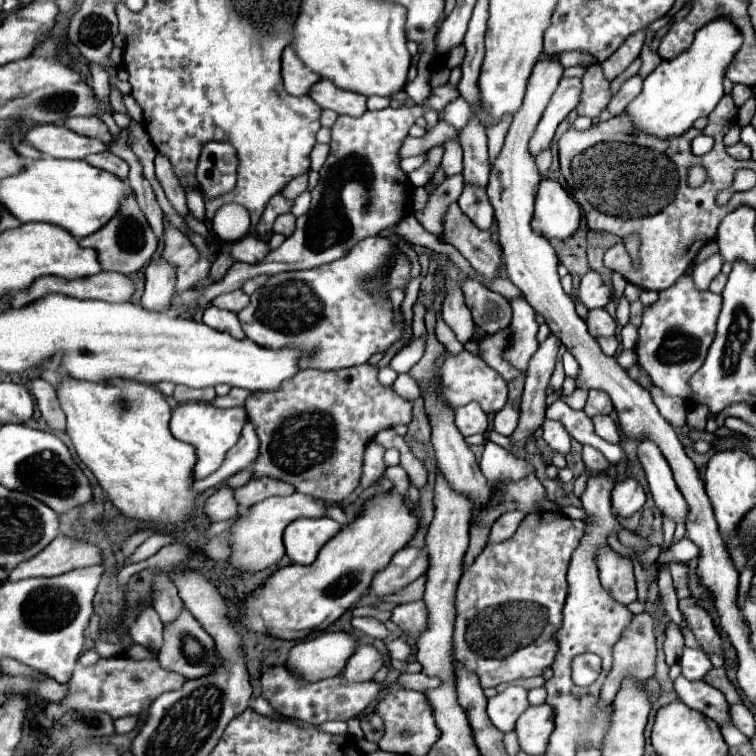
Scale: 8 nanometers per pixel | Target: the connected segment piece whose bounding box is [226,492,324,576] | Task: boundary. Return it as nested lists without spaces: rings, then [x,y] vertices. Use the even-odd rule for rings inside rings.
[[[294,492],[292,496],[284,498],[266,498],[264,502],[254,504],[244,516],[240,516],[232,526],[228,534],[230,542],[230,558],[228,558],[228,574],[238,576],[242,572],[260,572],[270,568],[272,564],[280,562],[286,554],[282,544],[282,532],[284,528],[296,520],[296,518],[320,518],[324,516],[324,502],[316,500],[312,496]]]

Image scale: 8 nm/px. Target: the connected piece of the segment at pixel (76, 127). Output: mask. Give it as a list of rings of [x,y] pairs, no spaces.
[[[66,118],[64,124],[74,130],[76,134],[82,136],[90,136],[90,138],[98,138],[102,142],[110,142],[110,132],[108,126],[100,120],[100,118]]]

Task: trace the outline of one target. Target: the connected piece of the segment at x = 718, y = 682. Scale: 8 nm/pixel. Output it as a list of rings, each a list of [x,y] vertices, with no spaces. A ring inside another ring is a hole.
[[[712,668],[712,670],[704,676],[704,680],[706,680],[710,686],[718,688],[718,690],[724,694],[724,698],[728,700],[728,704],[740,702],[740,694],[738,694],[736,688],[730,684],[730,680],[728,680],[724,668]]]

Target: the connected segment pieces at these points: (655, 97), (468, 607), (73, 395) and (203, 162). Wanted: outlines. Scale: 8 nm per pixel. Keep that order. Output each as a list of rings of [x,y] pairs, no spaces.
[[[722,18],[712,20],[710,24],[706,24],[704,28],[700,28],[696,32],[696,40],[690,46],[690,50],[686,50],[682,56],[676,56],[674,60],[662,60],[662,64],[644,80],[644,88],[642,92],[626,106],[626,114],[630,118],[630,124],[638,130],[644,132],[648,136],[656,136],[662,140],[668,140],[672,136],[682,136],[684,132],[688,132],[692,128],[692,124],[702,118],[708,116],[716,102],[724,96],[724,88],[722,88],[722,78],[726,74],[726,66],[728,62],[732,62],[736,50],[740,50],[742,46],[742,36],[738,34],[738,30],[734,28],[732,22],[724,22]]]
[[[542,512],[542,514],[528,514],[522,524],[518,526],[518,530],[514,532],[512,538],[500,542],[500,544],[492,544],[486,548],[486,554],[480,554],[472,566],[468,566],[462,574],[460,586],[458,586],[458,598],[456,598],[456,630],[454,630],[454,648],[456,648],[456,660],[472,674],[476,674],[480,678],[482,688],[490,688],[490,686],[498,686],[502,682],[514,682],[520,678],[532,678],[532,676],[540,676],[544,668],[552,666],[558,644],[554,642],[554,634],[558,632],[558,628],[562,626],[562,608],[564,608],[564,600],[566,600],[566,570],[568,570],[568,562],[572,556],[572,550],[578,546],[580,538],[584,534],[584,522],[582,520],[570,520],[564,514],[554,514],[554,512]]]
[[[72,376],[60,380],[56,386],[60,408],[66,414],[66,432],[76,448],[78,458],[92,470],[98,478],[102,490],[108,494],[110,502],[128,518],[136,518],[148,524],[158,522],[182,522],[190,516],[194,508],[196,494],[190,490],[192,468],[196,462],[194,448],[190,444],[178,442],[168,430],[172,408],[158,388],[152,384],[142,384],[124,378],[110,378],[100,382],[76,380]]]
[[[206,142],[196,168],[196,180],[204,200],[232,192],[236,186],[236,174],[236,148],[228,142]]]

